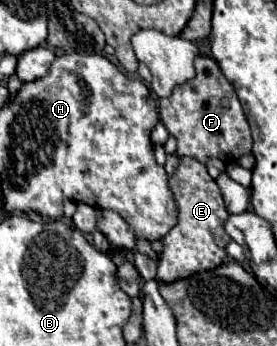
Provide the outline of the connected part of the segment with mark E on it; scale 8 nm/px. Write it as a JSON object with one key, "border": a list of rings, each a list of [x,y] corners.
{"border":[[[181,159],[179,169],[169,177],[169,185],[171,185],[171,191],[175,193],[175,199],[177,199],[177,205],[179,205],[179,223],[163,237],[165,249],[159,255],[159,269],[157,269],[157,281],[163,281],[163,283],[173,283],[173,281],[185,279],[185,277],[189,277],[193,273],[209,271],[213,267],[219,267],[221,263],[228,260],[225,248],[231,241],[224,229],[225,219],[229,217],[229,213],[225,209],[221,191],[219,191],[217,183],[215,183],[215,179],[207,173],[207,167],[201,161],[197,161],[197,159]]]}

